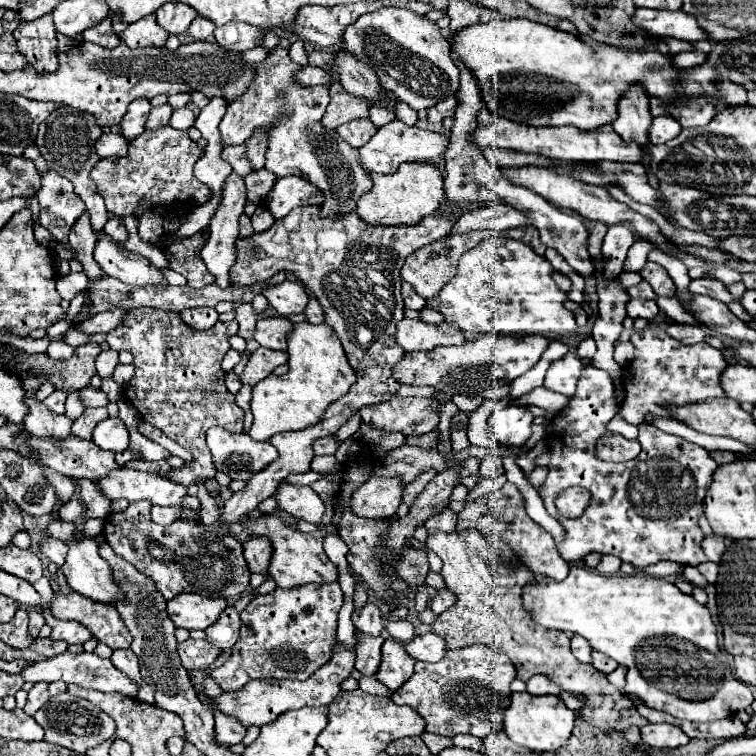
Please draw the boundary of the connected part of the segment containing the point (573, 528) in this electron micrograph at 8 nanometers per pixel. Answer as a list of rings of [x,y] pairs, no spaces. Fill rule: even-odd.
[[[589,365],[579,377],[577,393],[547,425],[547,447],[551,451],[551,461],[547,465],[549,469],[547,479],[539,487],[539,495],[545,503],[547,513],[553,519],[557,519],[561,527],[565,529],[565,541],[557,543],[561,559],[565,559],[567,563],[577,563],[589,553],[615,555],[621,561],[633,563],[637,569],[645,569],[647,565],[653,565],[663,559],[685,563],[685,565],[701,565],[709,561],[701,549],[701,541],[705,535],[701,533],[697,521],[699,521],[699,515],[703,513],[703,499],[711,485],[711,475],[717,463],[709,457],[707,449],[691,441],[685,441],[683,437],[663,433],[649,423],[639,425],[639,443],[643,445],[643,451],[637,459],[627,463],[605,463],[597,459],[595,441],[607,431],[608,423],[618,413],[620,407],[621,402],[616,399],[613,379],[607,375],[607,371],[599,371],[597,367]],[[573,485],[587,487],[593,495],[593,501],[579,519],[565,519],[557,513],[553,499],[561,489],[567,489]]]

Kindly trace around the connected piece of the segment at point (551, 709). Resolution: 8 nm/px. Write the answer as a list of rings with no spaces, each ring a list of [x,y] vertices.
[[[513,693],[511,705],[505,711],[505,733],[507,737],[531,751],[545,753],[545,751],[557,751],[567,743],[567,739],[573,733],[575,723],[575,711],[565,707],[565,703],[559,697],[553,695],[529,695],[529,693]]]

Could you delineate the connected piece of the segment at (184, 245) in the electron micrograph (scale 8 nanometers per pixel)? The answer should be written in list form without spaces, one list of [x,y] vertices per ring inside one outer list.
[[[197,233],[191,239],[183,239],[179,243],[163,247],[163,253],[169,259],[171,269],[181,273],[195,289],[201,289],[213,283],[213,275],[207,271],[205,263],[197,255],[197,251],[201,251],[203,245],[205,245],[205,235]]]

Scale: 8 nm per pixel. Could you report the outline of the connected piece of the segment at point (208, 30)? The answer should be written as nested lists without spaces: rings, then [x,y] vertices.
[[[197,15],[197,17],[193,19],[191,27],[189,27],[189,35],[191,35],[193,39],[197,39],[197,41],[207,41],[207,39],[211,39],[213,31],[215,31],[215,23],[211,23],[209,19],[203,19],[201,15]]]

